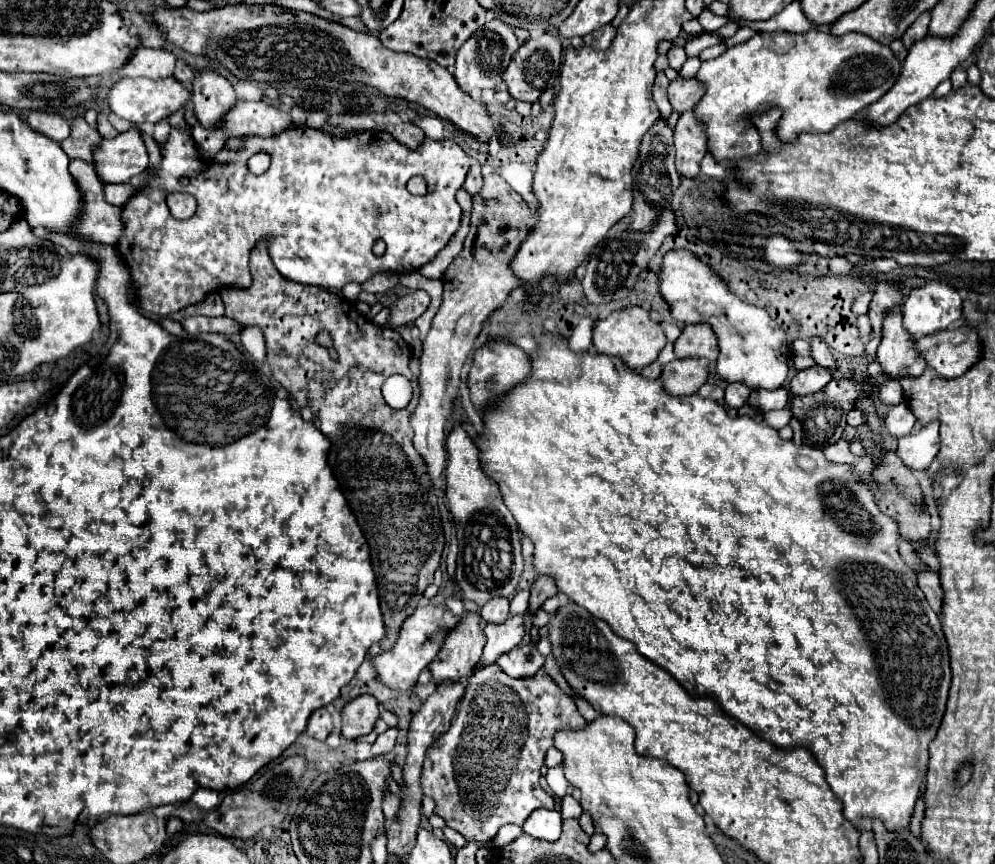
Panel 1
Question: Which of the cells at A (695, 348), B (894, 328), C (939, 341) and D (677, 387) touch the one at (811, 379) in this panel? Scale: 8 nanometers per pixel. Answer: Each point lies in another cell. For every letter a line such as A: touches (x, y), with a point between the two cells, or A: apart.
A: apart
B: apart
C: apart
D: apart

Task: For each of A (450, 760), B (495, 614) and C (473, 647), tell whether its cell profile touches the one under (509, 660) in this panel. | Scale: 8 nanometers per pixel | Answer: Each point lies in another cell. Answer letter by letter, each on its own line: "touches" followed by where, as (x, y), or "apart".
A: touches (515, 677)
B: apart
C: apart

